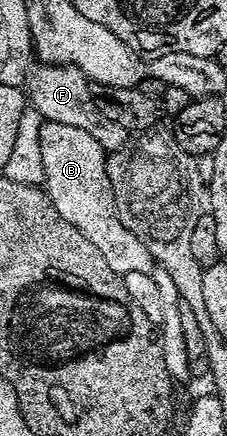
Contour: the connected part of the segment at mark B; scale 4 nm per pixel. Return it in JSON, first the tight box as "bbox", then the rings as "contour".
{"bbox":[40,122,154,276],"contour":[[[44,122],[40,126],[40,151],[44,169],[43,189],[49,200],[58,208],[58,216],[74,224],[102,252],[102,260],[114,273],[123,276],[126,272],[146,272],[151,274],[154,263],[146,244],[130,232],[118,220],[114,204],[114,192],[106,176],[104,163],[106,152],[94,140],[94,136],[82,132],[82,128],[70,128],[70,124]]]}

